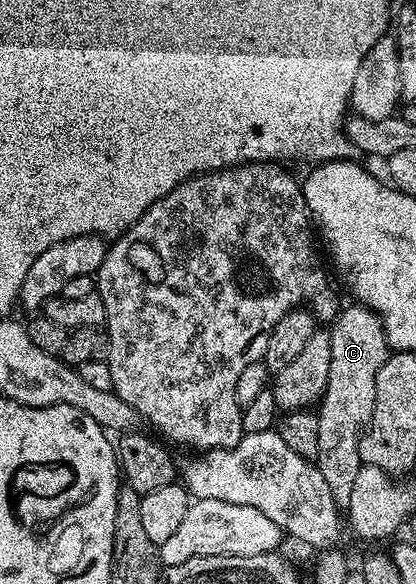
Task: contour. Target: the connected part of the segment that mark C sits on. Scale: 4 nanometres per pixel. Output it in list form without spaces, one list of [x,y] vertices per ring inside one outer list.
[[[364,305],[342,306],[337,312],[336,319],[332,320],[329,336],[331,337],[331,377],[327,379],[327,389],[322,397],[317,411],[319,443],[315,458],[317,468],[323,474],[323,481],[331,488],[331,497],[338,508],[348,510],[351,503],[351,494],[356,474],[363,466],[359,445],[364,428],[368,426],[371,413],[375,409],[375,373],[383,369],[383,361],[391,353],[391,348],[385,330],[381,324],[381,316],[370,311]]]

